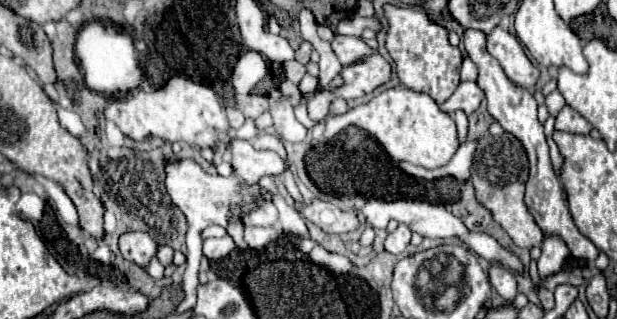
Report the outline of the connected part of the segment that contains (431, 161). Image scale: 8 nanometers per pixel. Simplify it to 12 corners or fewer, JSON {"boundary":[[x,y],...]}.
{"boundary":[[388,89],[326,117],[321,143],[362,127],[392,159],[444,167],[460,147],[430,95]]}

